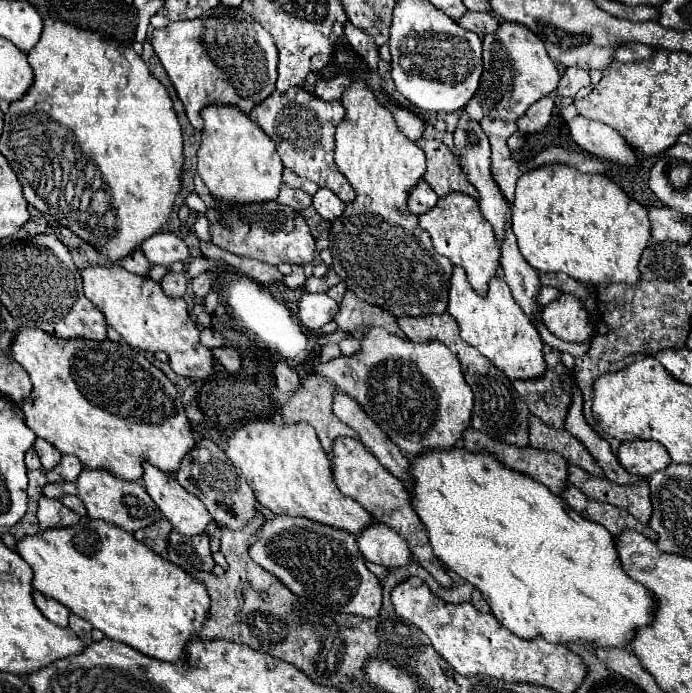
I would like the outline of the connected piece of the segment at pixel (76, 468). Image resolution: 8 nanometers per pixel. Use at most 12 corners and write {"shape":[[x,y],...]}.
{"shape":[[64,455],[46,473],[50,483],[76,481],[80,459]]}

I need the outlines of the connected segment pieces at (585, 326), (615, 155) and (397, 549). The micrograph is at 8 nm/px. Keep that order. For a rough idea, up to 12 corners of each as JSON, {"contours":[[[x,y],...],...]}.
{"contours":[[[568,293],[546,305],[550,333],[584,343],[594,331],[582,303]],[[576,115],[572,139],[584,151],[626,167],[636,165],[620,133]],[[384,523],[356,535],[366,561],[402,567],[410,561],[406,541]]]}

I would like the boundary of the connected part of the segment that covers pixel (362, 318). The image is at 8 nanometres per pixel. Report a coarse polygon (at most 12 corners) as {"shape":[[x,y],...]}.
{"shape":[[346,291],[334,323],[342,331],[376,325],[406,337],[396,317]]}

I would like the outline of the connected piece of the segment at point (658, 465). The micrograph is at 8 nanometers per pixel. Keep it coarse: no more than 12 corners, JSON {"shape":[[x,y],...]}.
{"shape":[[626,441],[620,465],[638,477],[666,469],[672,459],[654,441]]}

